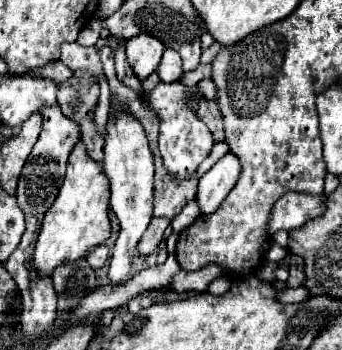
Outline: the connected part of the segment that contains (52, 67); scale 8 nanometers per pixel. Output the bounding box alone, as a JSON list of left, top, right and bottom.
[28,60,72,82]

